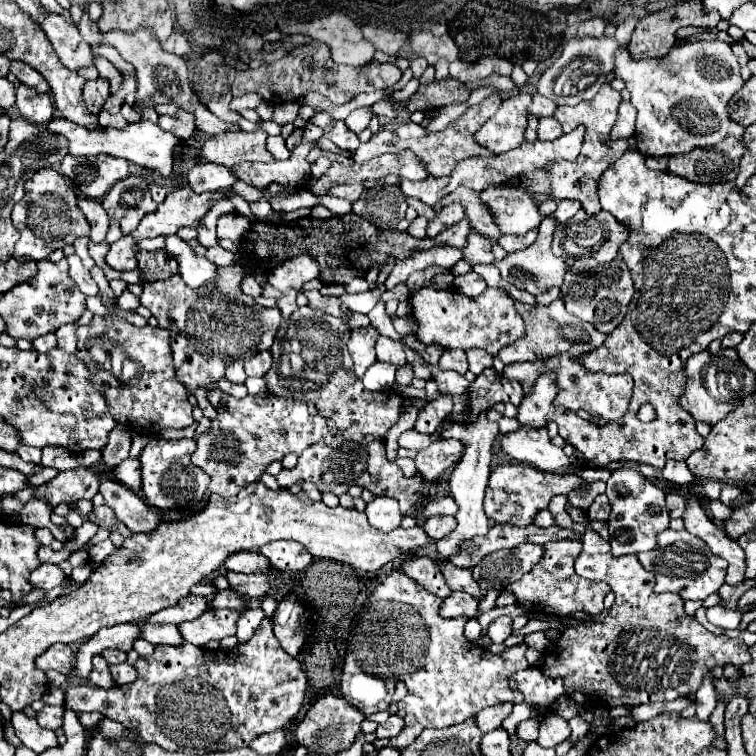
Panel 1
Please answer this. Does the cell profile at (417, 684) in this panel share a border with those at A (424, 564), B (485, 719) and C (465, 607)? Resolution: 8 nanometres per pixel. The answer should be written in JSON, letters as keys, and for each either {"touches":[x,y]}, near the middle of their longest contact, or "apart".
{"A":{"touches":[418,583]},"B":{"touches":[494,705]},"C":{"touches":[449,617]}}

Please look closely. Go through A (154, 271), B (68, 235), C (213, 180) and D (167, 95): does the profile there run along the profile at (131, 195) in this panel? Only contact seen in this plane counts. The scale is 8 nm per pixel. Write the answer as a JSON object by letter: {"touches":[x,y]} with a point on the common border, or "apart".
{"A":"apart","B":"apart","C":"apart","D":"apart"}

